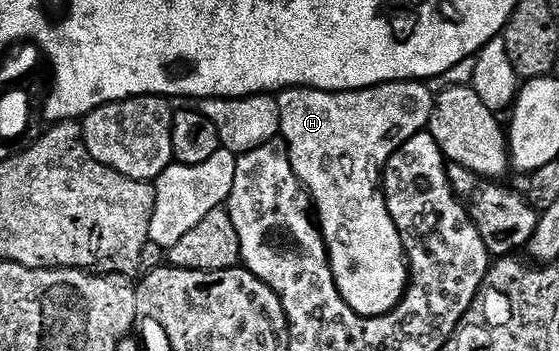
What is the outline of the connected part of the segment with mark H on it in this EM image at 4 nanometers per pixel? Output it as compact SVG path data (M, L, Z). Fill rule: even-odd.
M422 80L414 81L386 81L383 85L371 85L367 89L349 89L346 91L332 91L330 89L284 89L278 94L279 110L281 111L281 127L279 128L281 139L287 144L287 154L291 160L293 171L299 182L307 190L310 200L313 202L314 212L317 214L317 224L323 234L323 242L327 245L327 258L333 271L335 286L345 303L359 317L386 317L399 306L403 300L409 284L409 262L407 250L403 248L403 237L397 231L397 227L391 218L391 207L388 198L383 192L381 184L383 180L383 168L387 160L413 135L424 132L431 124L431 112L435 106L435 97L426 89Z

